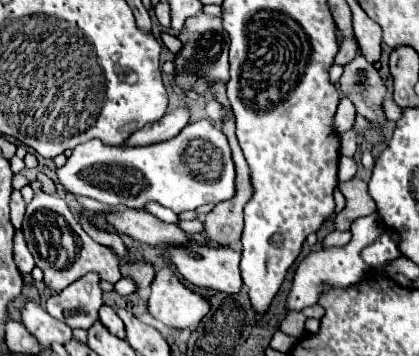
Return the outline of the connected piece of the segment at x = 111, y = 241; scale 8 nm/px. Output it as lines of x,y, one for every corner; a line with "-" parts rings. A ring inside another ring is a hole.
81,217
81,225
83,225
83,229
97,241
97,243
101,243
101,245
107,245
109,249
113,249
121,259
125,259
125,261
131,261
131,255
129,255
129,249
125,247
125,243
121,241
121,237
117,235
117,233
107,233
107,231
99,231
99,229
95,229
93,225
91,225
91,221
89,219
85,219
85,217

